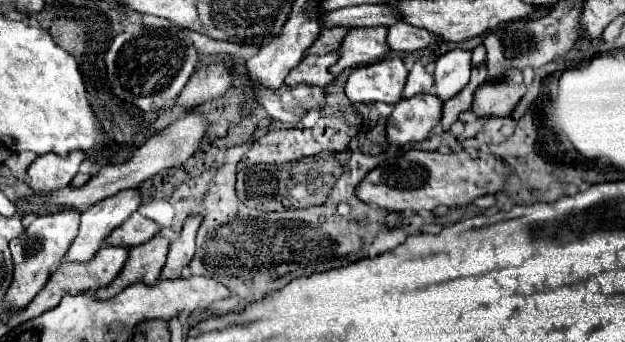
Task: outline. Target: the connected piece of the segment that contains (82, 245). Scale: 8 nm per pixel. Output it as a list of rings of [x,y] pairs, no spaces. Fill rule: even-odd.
[[[126,189],[126,191],[122,191],[122,193],[112,195],[110,199],[98,201],[96,205],[92,205],[90,209],[86,209],[86,211],[80,215],[78,235],[76,235],[76,239],[72,241],[72,245],[70,245],[70,249],[66,251],[66,255],[62,257],[62,261],[64,261],[64,263],[88,263],[88,261],[92,261],[92,259],[96,257],[96,253],[100,251],[100,247],[104,247],[106,237],[108,237],[114,229],[118,229],[132,213],[136,213],[138,207],[140,207],[140,197],[138,197],[138,193],[136,193],[134,189],[130,189],[130,191]]]

